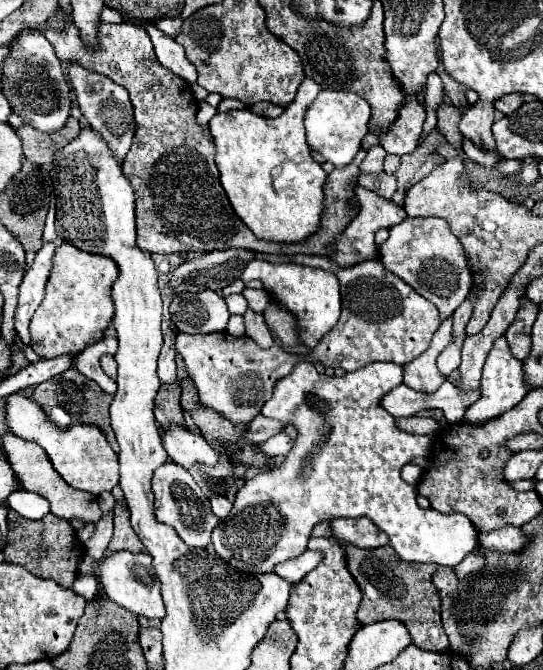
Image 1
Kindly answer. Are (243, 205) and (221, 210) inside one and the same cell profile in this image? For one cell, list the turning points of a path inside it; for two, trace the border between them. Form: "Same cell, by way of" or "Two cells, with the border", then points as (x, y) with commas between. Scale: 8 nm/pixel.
Two cells, with the border (210, 132), (216, 149), (215, 163), (219, 170), (219, 181), (226, 191), (234, 212), (259, 239), (281, 243), (301, 242), (318, 231), (323, 209)

